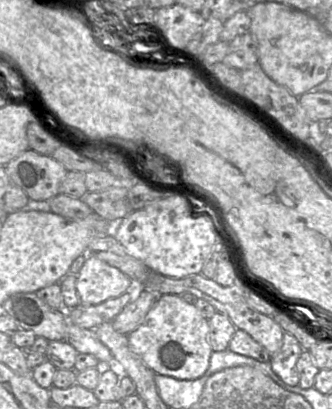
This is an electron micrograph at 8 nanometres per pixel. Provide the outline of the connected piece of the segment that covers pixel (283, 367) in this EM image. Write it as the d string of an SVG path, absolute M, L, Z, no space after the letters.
M284 332L282 346L279 351L271 356L272 370L286 384L296 386L299 384L299 372L296 363L303 351L298 340L290 333Z

